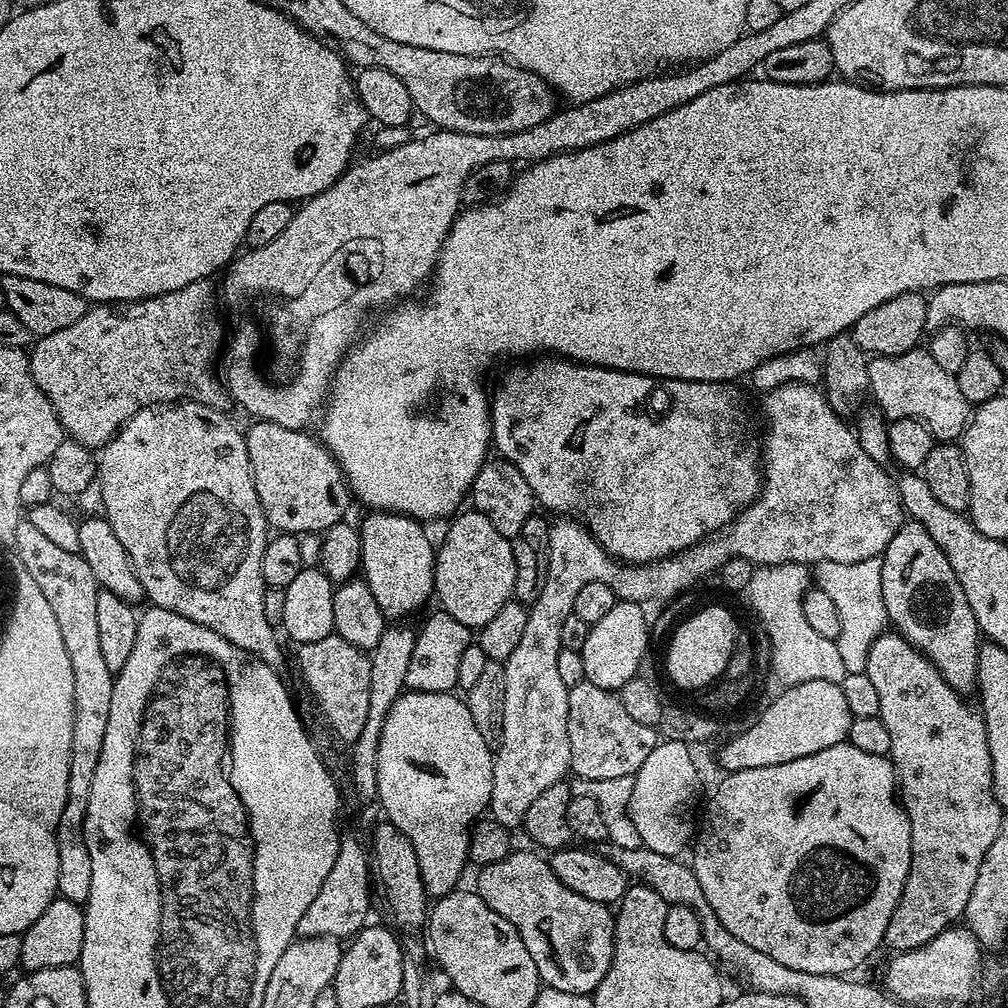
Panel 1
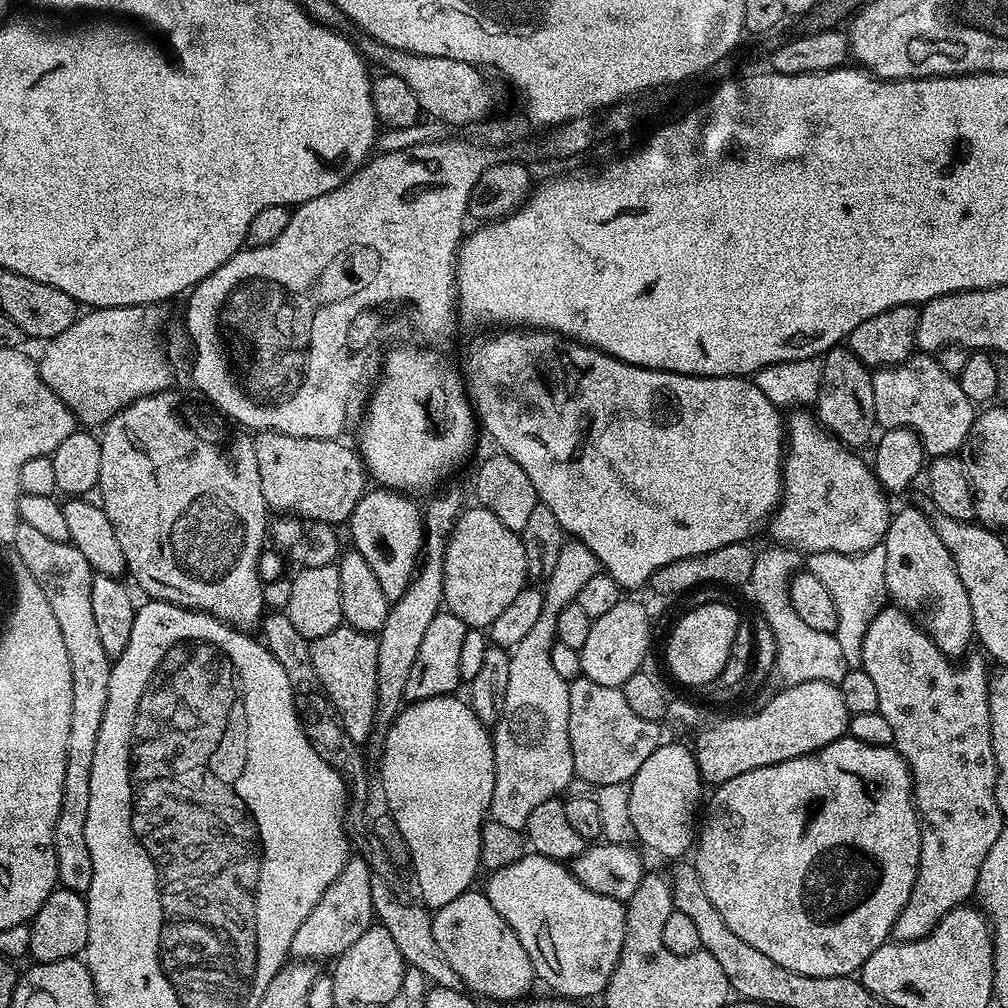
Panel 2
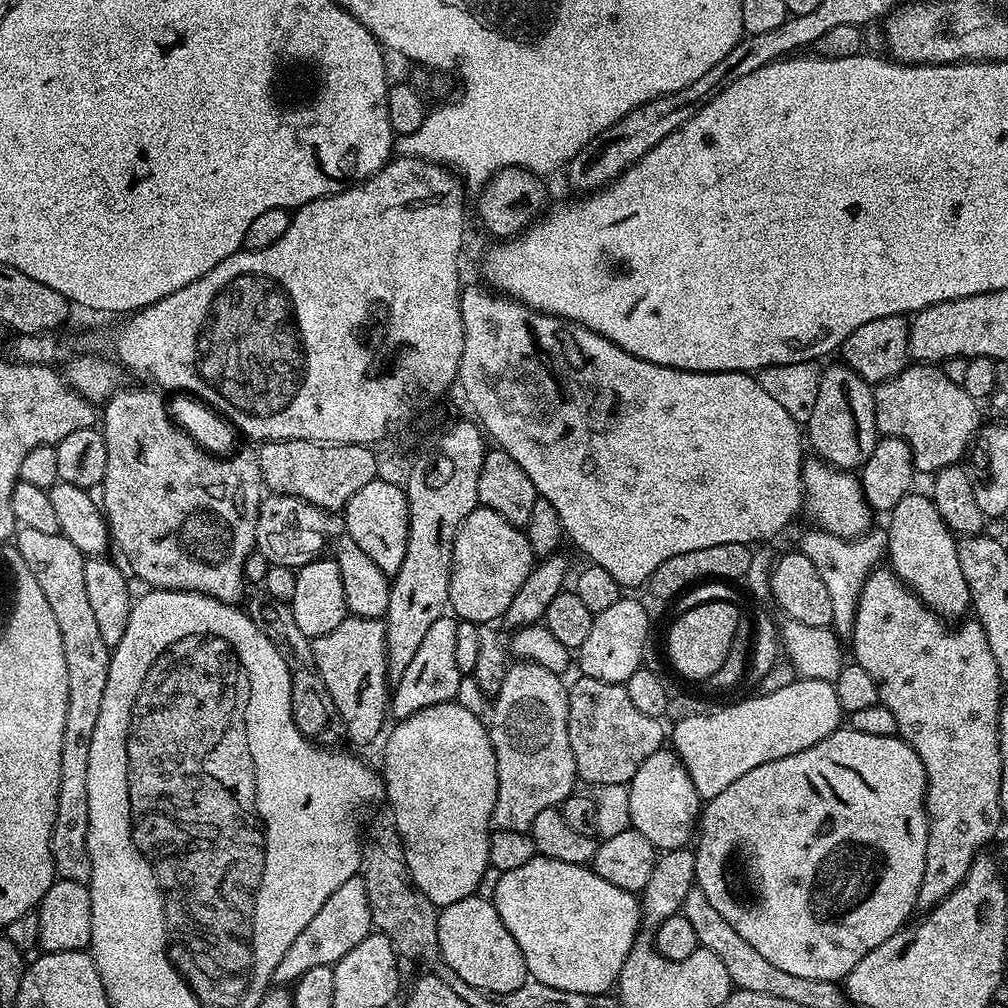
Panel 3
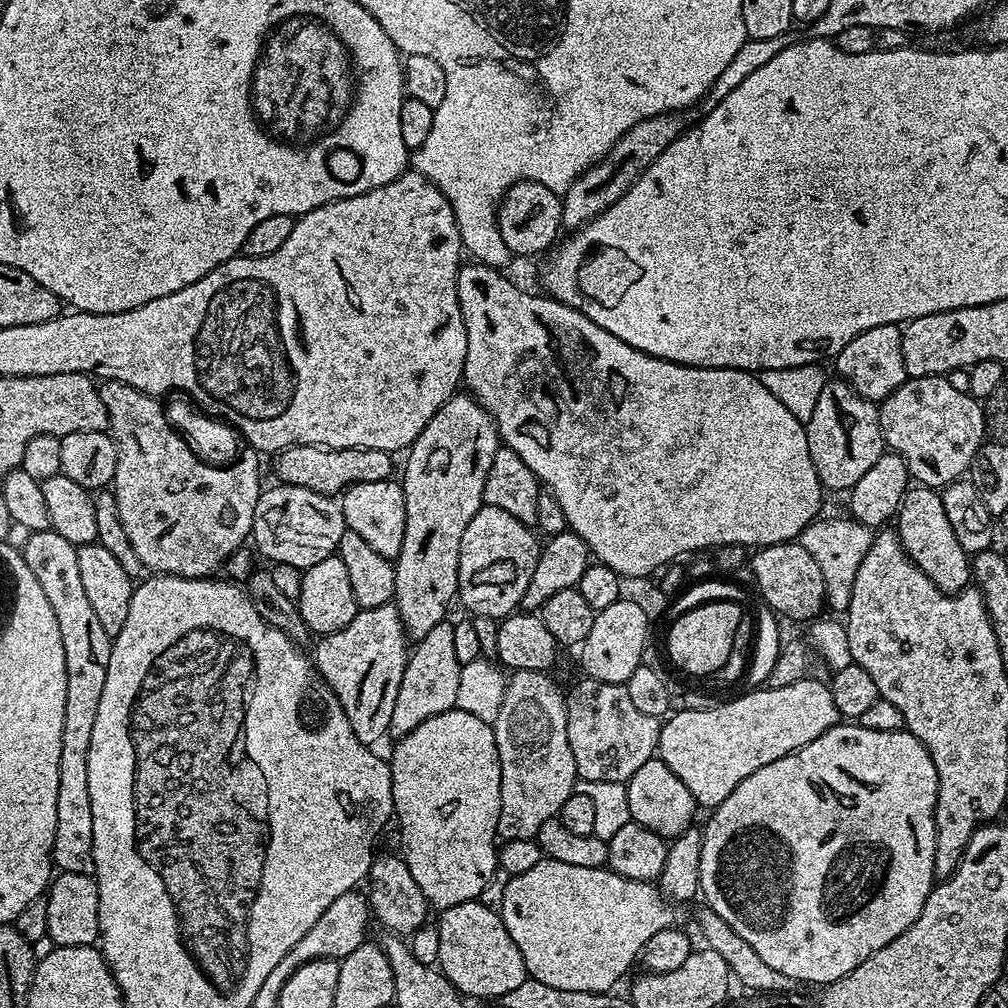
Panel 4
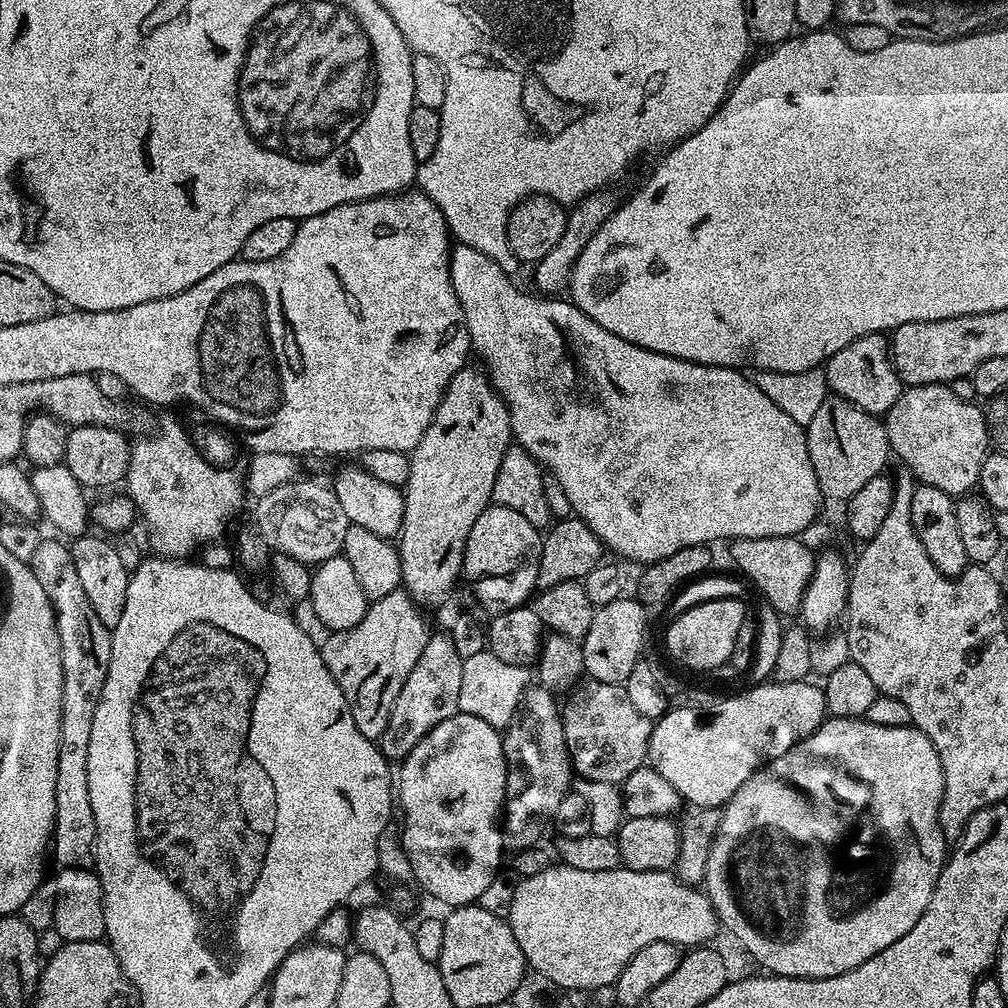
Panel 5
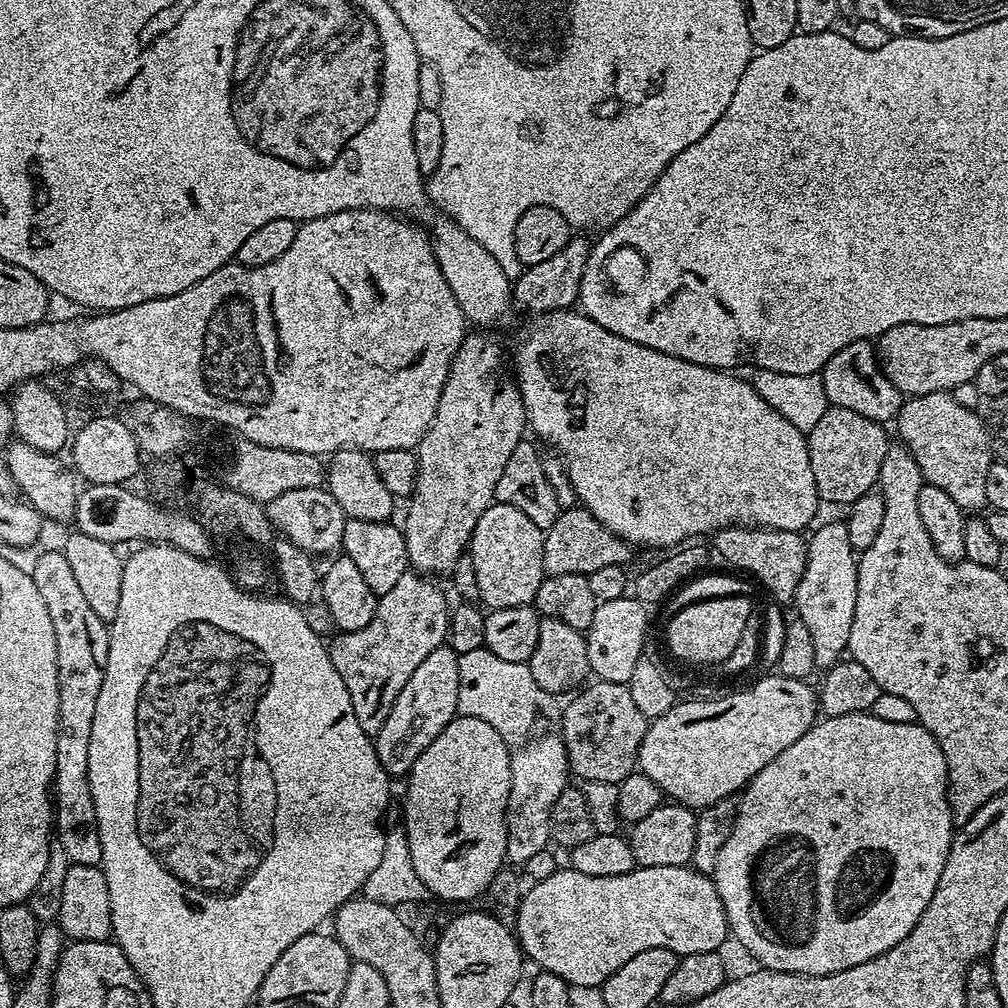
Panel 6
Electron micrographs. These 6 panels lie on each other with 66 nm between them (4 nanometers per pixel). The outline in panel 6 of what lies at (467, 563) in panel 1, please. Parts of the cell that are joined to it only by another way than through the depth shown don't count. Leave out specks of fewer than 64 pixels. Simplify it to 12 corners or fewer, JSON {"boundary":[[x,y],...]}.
{"boundary":[[493,502],[470,555],[485,609],[531,605],[545,529]]}

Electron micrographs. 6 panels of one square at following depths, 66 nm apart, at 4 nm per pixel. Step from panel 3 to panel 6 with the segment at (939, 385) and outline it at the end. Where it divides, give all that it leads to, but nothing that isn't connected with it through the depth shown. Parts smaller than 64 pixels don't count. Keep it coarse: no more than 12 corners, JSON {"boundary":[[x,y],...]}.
{"boundary":[[951,392],[905,399],[894,427],[926,484],[987,505],[987,423]]}

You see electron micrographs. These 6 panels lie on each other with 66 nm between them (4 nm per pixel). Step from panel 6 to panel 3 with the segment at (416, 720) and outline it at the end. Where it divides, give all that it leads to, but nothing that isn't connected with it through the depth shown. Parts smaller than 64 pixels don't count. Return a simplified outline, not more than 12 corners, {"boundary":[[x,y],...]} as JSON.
{"boundary":[[446,614],[422,637],[391,689],[405,720],[457,699],[458,620]]}

